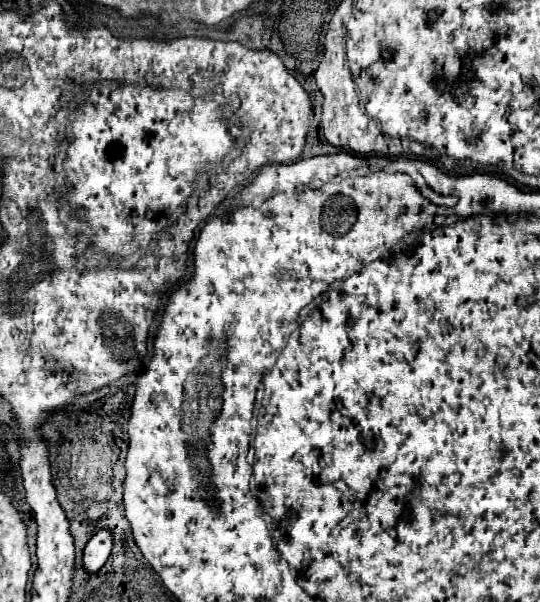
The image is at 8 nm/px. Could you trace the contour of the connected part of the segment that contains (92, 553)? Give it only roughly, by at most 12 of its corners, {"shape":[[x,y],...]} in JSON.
{"shape":[[101,529],[83,551],[83,569],[97,573],[111,555],[111,531]]}

